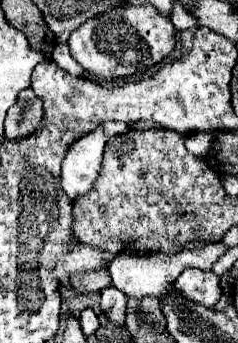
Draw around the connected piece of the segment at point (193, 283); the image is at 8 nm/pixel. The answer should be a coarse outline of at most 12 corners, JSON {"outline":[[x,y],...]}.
{"outline":[[185,270],[175,290],[213,308],[221,296],[213,272]]}

